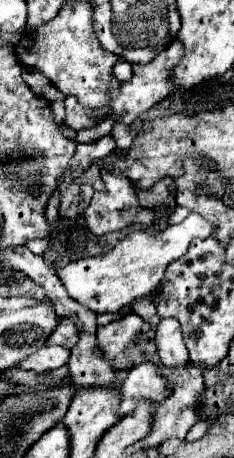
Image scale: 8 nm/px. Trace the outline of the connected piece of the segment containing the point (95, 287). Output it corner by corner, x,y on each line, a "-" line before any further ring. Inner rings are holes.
188,214
184,222
168,226
160,232
150,230
132,230
124,240
120,240
110,252
92,256
92,258
80,258
70,262
68,266
56,270
58,278
64,282
68,294
94,310
96,314
102,312
120,312
132,304
136,298
150,296
160,280
164,278
166,266
184,256
190,242
194,238
208,238
212,234
212,224
200,224
196,222
196,214

